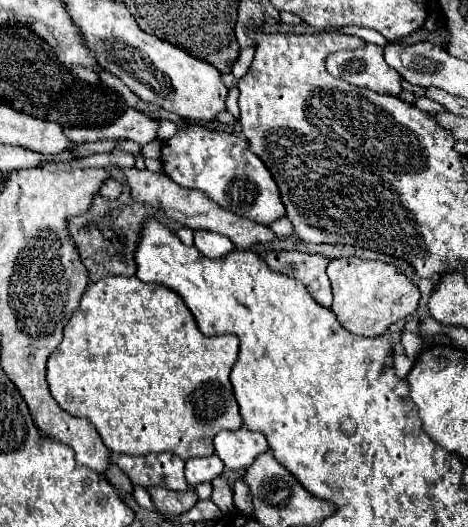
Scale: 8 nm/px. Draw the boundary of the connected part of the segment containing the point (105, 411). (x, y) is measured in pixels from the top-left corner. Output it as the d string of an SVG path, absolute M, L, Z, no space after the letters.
M106 276L90 284L78 314L64 328L64 338L48 358L52 398L72 416L88 418L114 454L172 452L182 460L212 456L212 438L220 430L242 428L242 416L230 384L230 368L238 358L238 338L232 334L204 336L184 304L170 288L142 282L136 276Z

